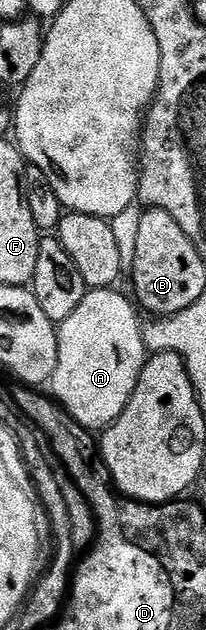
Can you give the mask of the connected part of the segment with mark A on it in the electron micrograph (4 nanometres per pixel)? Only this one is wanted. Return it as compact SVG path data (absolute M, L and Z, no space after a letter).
M115 288L85 292L82 303L74 307L67 319L59 322L56 334L58 363L50 382L50 389L56 392L55 400L68 410L78 424L89 431L103 431L115 423L118 415L122 415L130 395L134 395L134 387L142 375L142 367L146 360L141 314L131 300L128 302L122 294L116 292Z

